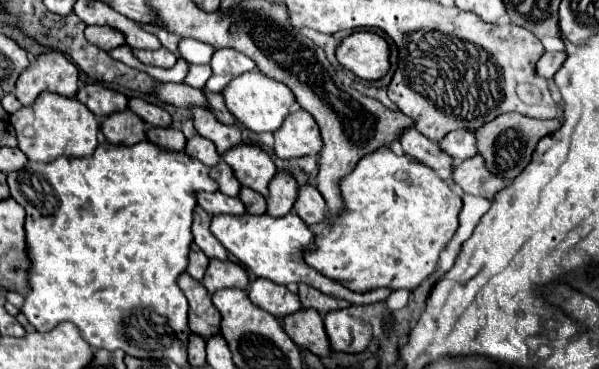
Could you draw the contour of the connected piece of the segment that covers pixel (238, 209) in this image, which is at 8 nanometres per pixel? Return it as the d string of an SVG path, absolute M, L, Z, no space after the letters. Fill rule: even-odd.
M212 192L212 194L198 194L198 204L204 208L206 214L210 216L218 216L218 214L230 214L230 216L242 216L246 214L244 204L240 202L240 198L232 198L226 196L222 192Z

